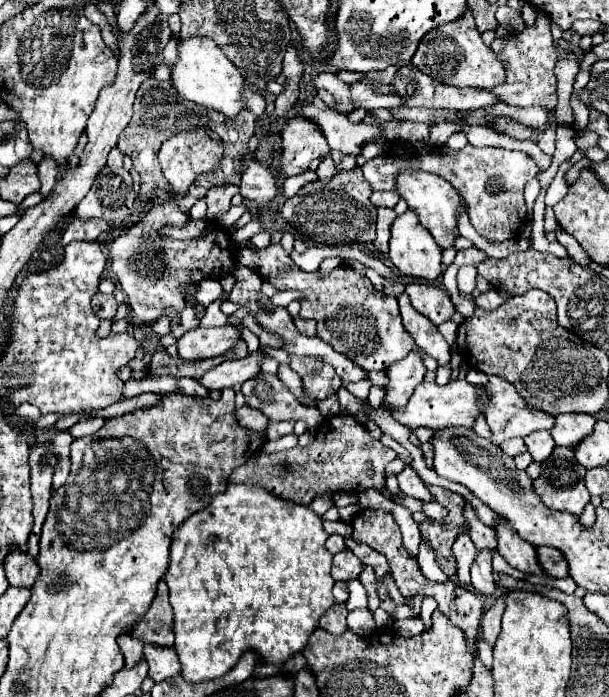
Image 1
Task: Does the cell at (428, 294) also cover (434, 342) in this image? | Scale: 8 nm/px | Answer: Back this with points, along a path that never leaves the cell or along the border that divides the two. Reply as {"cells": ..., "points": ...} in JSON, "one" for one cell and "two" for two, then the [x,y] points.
{"cells":"two","points":[[405,292],[408,294],[414,309],[427,318],[427,320],[430,320],[431,324],[438,326]]}

